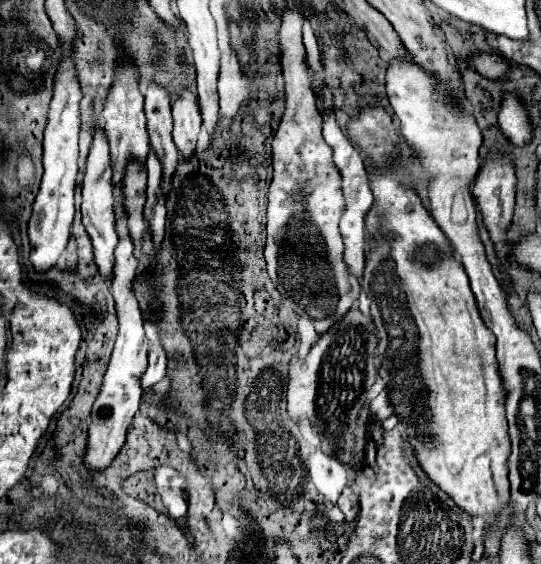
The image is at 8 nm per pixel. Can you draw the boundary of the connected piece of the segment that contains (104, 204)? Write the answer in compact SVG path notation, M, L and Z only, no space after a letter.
M96 126L90 154L86 158L86 170L80 184L82 190L82 222L90 236L92 248L94 248L94 264L98 268L98 274L106 280L112 280L114 270L114 250L118 246L118 234L116 234L116 194L114 194L114 176L112 176L112 164L110 164L110 148L108 140L104 136L104 130Z

